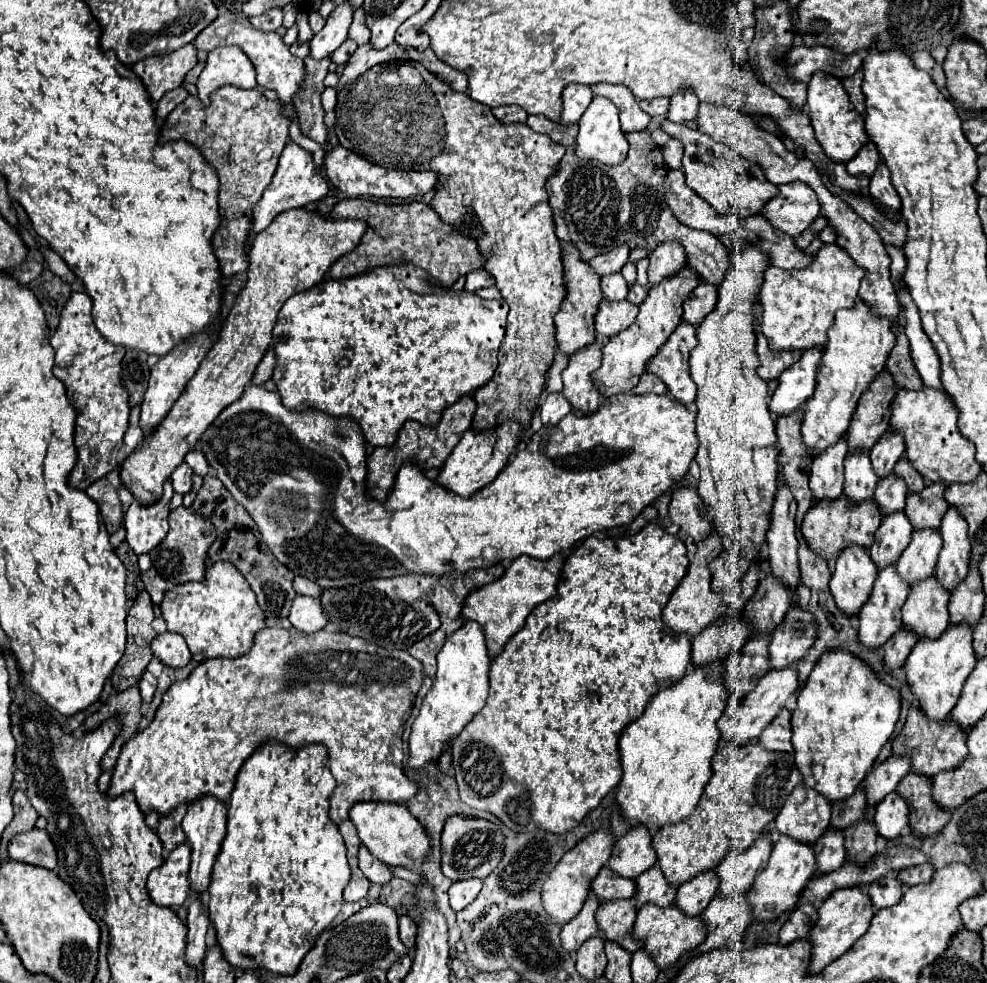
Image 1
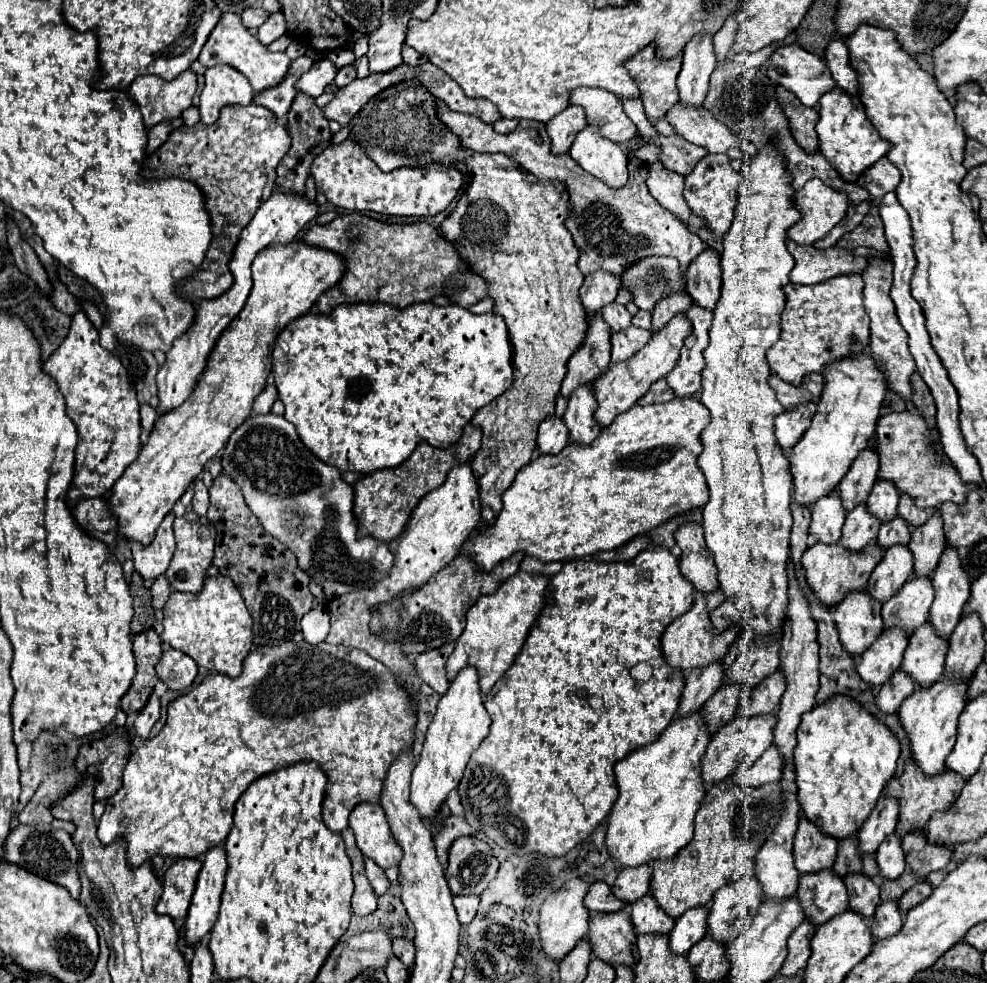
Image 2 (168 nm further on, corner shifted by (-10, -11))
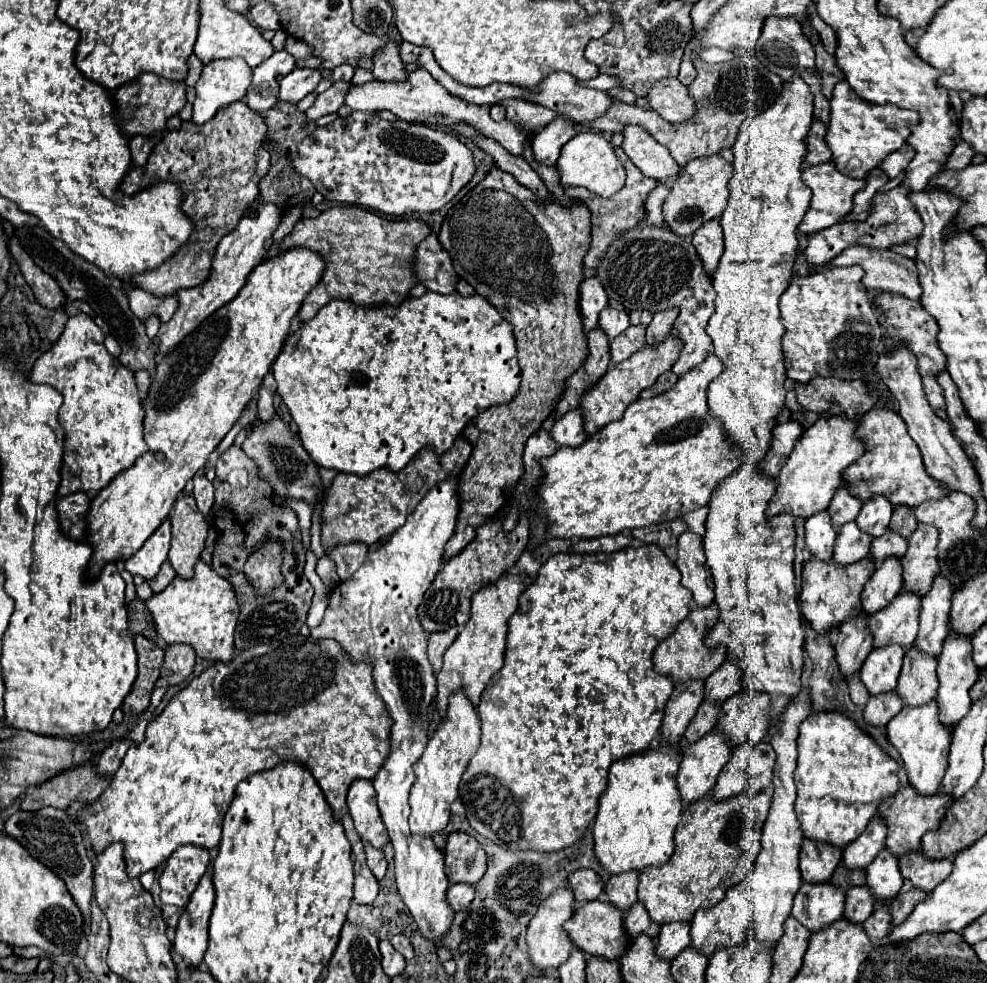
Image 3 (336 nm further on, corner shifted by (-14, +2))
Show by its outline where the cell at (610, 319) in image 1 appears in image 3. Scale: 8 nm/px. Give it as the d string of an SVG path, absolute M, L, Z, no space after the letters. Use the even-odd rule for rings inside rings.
M632 325L622 335L618 335L618 339L610 343L612 363L620 363L628 359L632 353L636 353L646 343L644 337L646 337L646 325Z

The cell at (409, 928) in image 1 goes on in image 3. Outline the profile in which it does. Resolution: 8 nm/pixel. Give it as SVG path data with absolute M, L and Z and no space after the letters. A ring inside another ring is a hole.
M394 935L394 937L390 939L390 943L392 943L394 949L400 951L408 961L414 957L414 947L412 947L412 943L410 943L410 939L408 939L406 935Z

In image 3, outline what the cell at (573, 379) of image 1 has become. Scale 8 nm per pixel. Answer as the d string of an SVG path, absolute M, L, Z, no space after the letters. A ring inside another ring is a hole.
M576 407L576 409L568 411L566 415L562 415L554 423L550 433L554 435L554 441L558 445L566 445L566 447L578 447L578 445L582 445L586 441L586 437L588 437L588 433L584 429L582 409Z

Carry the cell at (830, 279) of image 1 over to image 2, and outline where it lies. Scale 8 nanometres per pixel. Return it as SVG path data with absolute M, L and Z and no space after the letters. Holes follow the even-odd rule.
M860 274L836 276L816 286L788 284L786 308L782 312L782 334L768 350L766 362L776 376L800 386L810 372L824 372L832 362L862 354L870 346L870 318L862 304L864 280Z

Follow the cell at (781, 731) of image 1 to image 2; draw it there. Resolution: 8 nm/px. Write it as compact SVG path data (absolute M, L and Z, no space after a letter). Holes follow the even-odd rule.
M770 746L752 766L738 768L732 780L742 790L754 790L754 788L760 788L762 784L776 782L780 776L782 776L782 756L778 754L776 748Z

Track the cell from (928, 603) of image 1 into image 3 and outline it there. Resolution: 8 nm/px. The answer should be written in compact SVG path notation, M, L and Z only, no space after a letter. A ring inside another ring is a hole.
M916 645L904 655L904 665L898 677L896 691L900 693L904 705L920 705L934 699L938 691L938 657L920 651Z

